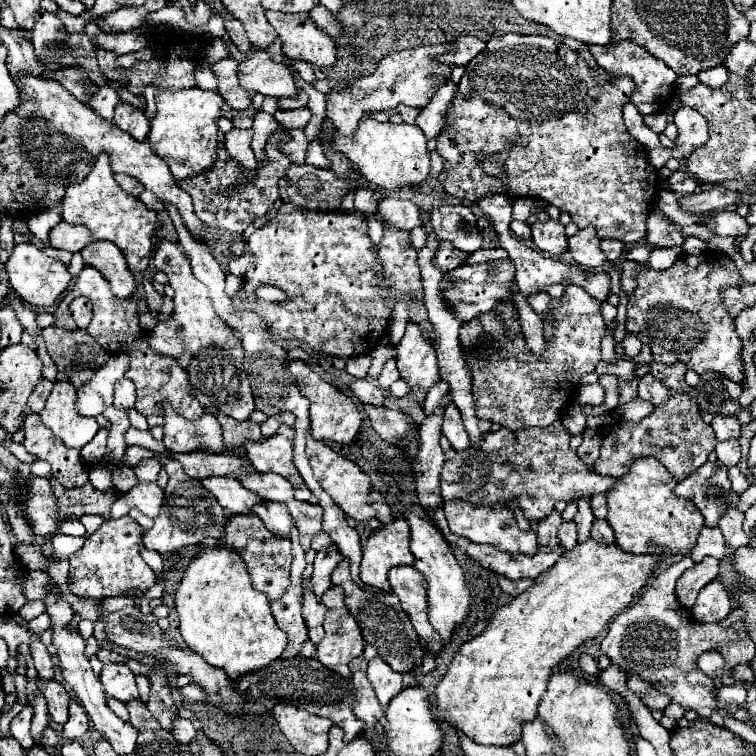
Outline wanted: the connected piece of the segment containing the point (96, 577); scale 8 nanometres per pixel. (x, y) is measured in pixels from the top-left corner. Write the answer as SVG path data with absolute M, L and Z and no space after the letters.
M122 516L118 520L104 522L84 546L70 556L70 592L80 598L104 600L110 596L130 596L142 600L144 592L156 582L154 570L140 556L142 534L136 520Z

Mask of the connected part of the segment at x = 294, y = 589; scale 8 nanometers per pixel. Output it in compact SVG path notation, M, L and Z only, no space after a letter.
M292 526L292 584L288 588L288 592L272 602L272 614L274 620L278 622L278 626L288 634L288 646L284 650L284 658L292 658L300 652L304 640L308 640L308 632L306 632L306 624L302 620L300 608L302 608L302 572L306 568L306 552L300 548L298 544L298 532Z

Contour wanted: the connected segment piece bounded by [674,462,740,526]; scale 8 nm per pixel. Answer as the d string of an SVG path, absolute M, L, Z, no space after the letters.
M706 462L674 488L680 498L692 500L702 512L708 526L716 526L724 514L724 506L736 506L738 494L732 492L728 468L720 462Z

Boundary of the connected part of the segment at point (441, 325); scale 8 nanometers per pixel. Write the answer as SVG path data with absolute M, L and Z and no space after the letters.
M434 232L428 234L424 248L418 250L418 264L420 264L420 272L422 272L422 286L424 286L424 306L430 314L430 322L434 326L434 332L438 334L438 344L436 344L436 356L438 356L438 368L440 368L440 376L442 380L446 380L450 384L450 396L454 400L454 404L458 406L466 432L470 434L472 444L478 444L482 438L482 432L478 430L478 418L476 418L476 408L474 408L474 396L472 396L472 382L470 382L470 372L466 368L460 344L458 344L458 330L460 330L460 322L454 318L450 306L444 304L442 296L440 296L440 280L442 280L442 272L432 264L436 248L438 248L440 240Z

